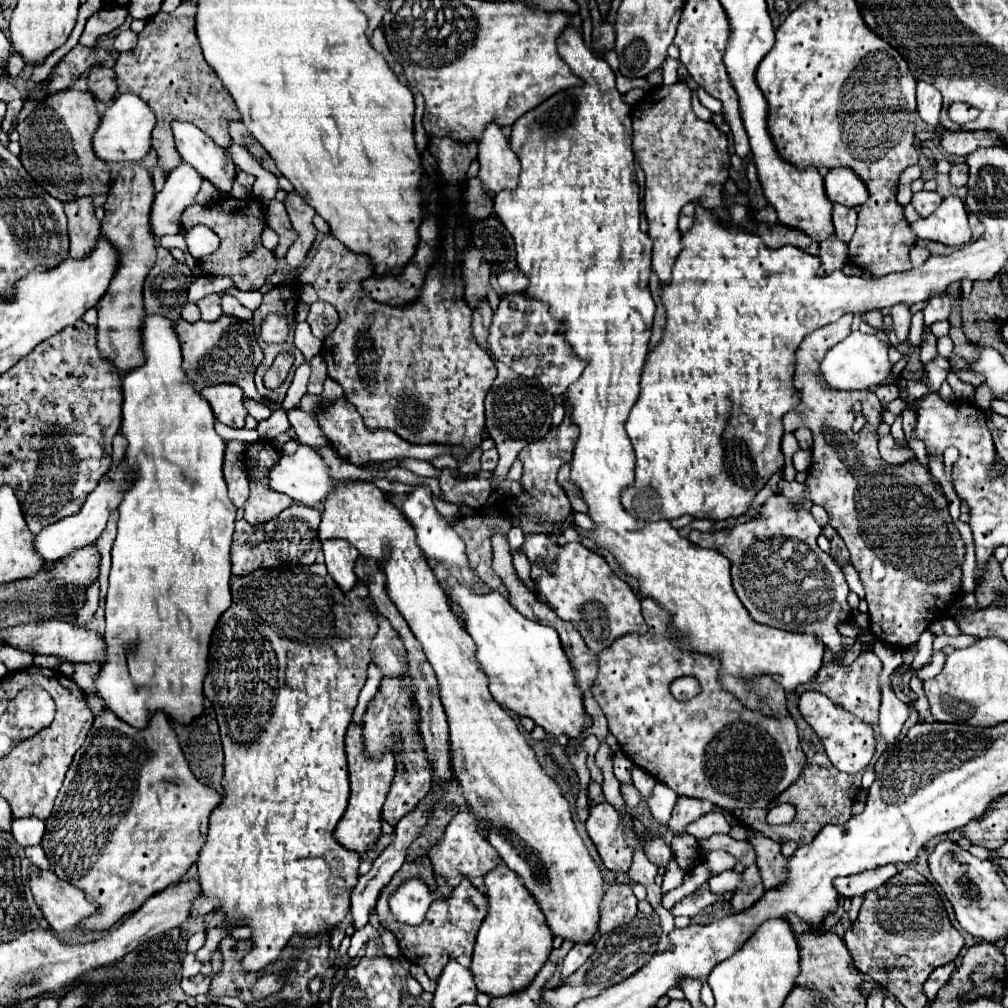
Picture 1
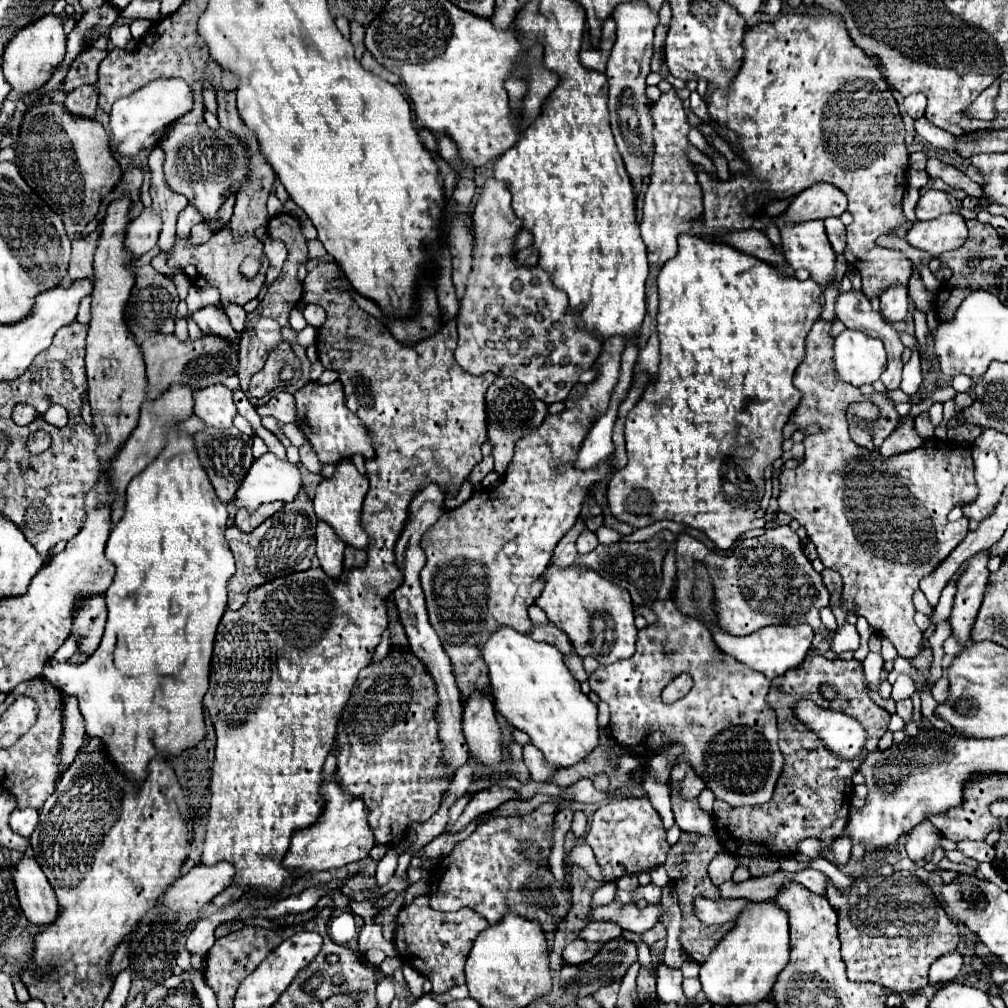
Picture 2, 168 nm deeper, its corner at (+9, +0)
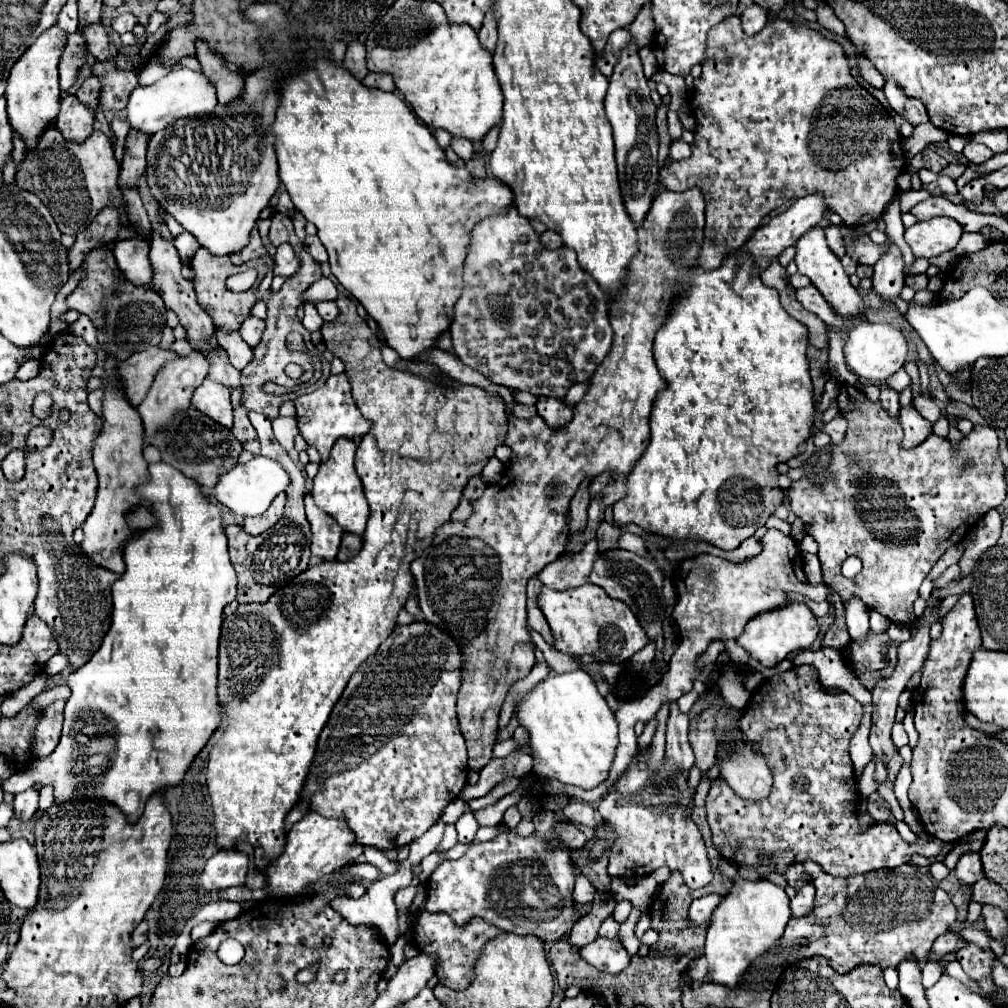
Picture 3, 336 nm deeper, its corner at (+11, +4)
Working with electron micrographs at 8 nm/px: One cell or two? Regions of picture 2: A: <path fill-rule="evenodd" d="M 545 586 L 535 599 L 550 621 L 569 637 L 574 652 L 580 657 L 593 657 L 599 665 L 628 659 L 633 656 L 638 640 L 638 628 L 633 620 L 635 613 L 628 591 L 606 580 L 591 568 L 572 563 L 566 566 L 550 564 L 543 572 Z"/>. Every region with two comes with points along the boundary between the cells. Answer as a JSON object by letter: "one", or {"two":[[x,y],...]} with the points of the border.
{"A":"one"}

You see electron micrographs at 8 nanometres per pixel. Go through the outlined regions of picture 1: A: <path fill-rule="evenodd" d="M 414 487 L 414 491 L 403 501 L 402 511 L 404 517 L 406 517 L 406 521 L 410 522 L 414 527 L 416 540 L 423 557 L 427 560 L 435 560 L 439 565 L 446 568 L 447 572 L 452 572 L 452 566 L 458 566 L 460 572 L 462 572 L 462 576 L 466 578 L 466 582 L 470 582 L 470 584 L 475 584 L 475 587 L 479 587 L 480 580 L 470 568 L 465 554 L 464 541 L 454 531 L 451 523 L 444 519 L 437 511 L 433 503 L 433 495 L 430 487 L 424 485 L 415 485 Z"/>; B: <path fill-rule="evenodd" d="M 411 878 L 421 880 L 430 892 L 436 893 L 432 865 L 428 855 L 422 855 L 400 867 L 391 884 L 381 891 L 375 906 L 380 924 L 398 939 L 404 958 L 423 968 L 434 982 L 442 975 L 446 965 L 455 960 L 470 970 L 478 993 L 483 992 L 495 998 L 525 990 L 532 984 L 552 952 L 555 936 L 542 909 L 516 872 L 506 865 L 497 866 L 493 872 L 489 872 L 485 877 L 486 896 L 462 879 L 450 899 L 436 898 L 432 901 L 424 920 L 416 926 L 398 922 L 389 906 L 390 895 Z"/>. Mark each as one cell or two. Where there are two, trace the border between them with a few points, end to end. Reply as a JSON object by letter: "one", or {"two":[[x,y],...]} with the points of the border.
{"A":"one","B":{"two":[[486,896],[487,912],[481,921],[475,937],[469,968]]}}

